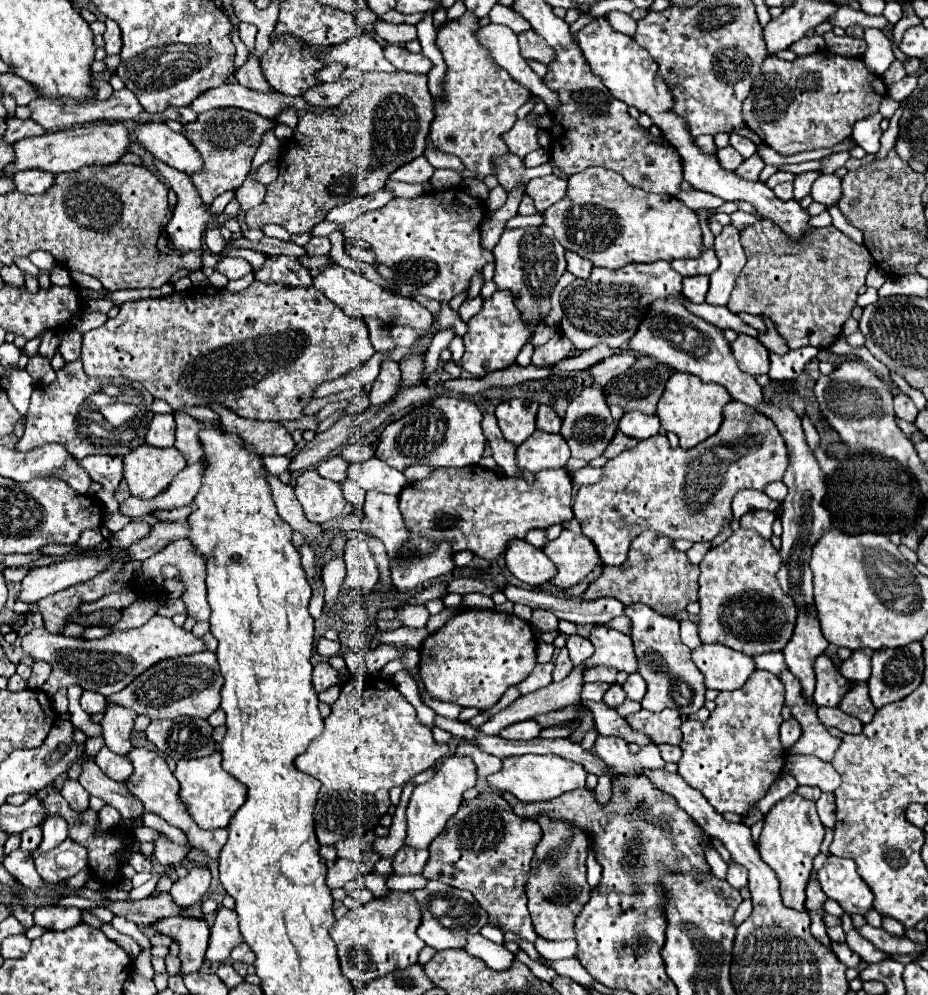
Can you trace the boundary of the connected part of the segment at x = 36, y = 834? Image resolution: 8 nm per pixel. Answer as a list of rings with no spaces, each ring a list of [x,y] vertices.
[[[35,826],[35,828],[29,828],[21,834],[21,850],[23,852],[31,852],[31,848],[35,850],[39,846],[39,840],[41,840],[41,826]]]

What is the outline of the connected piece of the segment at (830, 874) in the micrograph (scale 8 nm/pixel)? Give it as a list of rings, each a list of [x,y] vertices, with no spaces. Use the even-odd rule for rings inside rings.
[[[827,858],[817,880],[825,896],[837,900],[847,914],[865,916],[873,908],[873,894],[849,858]]]

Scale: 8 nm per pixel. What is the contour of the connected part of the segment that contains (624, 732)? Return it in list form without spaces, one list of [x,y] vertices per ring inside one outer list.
[[[585,702],[585,706],[593,712],[595,728],[599,730],[599,734],[603,734],[603,736],[619,736],[619,738],[623,738],[627,742],[635,742],[639,746],[647,746],[647,744],[653,742],[647,734],[633,730],[627,724],[627,720],[621,718],[615,710],[607,708],[607,704],[603,704],[603,702]]]

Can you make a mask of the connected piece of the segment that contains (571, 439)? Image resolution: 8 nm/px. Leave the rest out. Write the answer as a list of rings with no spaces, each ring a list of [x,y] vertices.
[[[589,386],[577,398],[571,400],[571,404],[567,408],[567,416],[561,426],[561,434],[567,440],[573,458],[583,458],[589,462],[589,460],[601,456],[605,452],[607,444],[613,440],[615,432],[617,432],[617,422],[611,418],[603,388]]]

